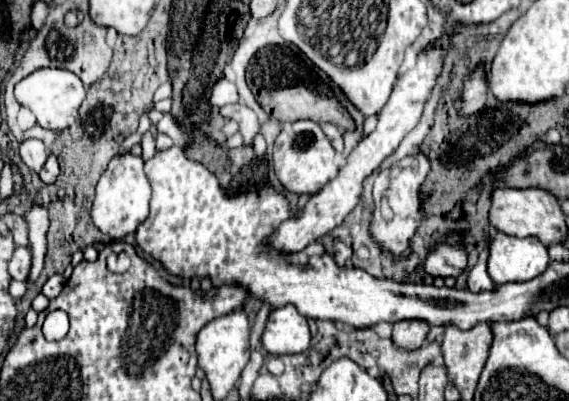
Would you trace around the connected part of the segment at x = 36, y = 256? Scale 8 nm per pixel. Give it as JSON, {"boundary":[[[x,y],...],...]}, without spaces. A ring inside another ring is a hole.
{"boundary":[[[33,206],[27,216],[25,216],[27,224],[29,224],[29,244],[31,244],[31,252],[33,252],[33,266],[29,272],[29,282],[35,282],[41,268],[43,268],[43,258],[47,252],[47,228],[49,228],[49,216],[47,210],[43,206]]]}

